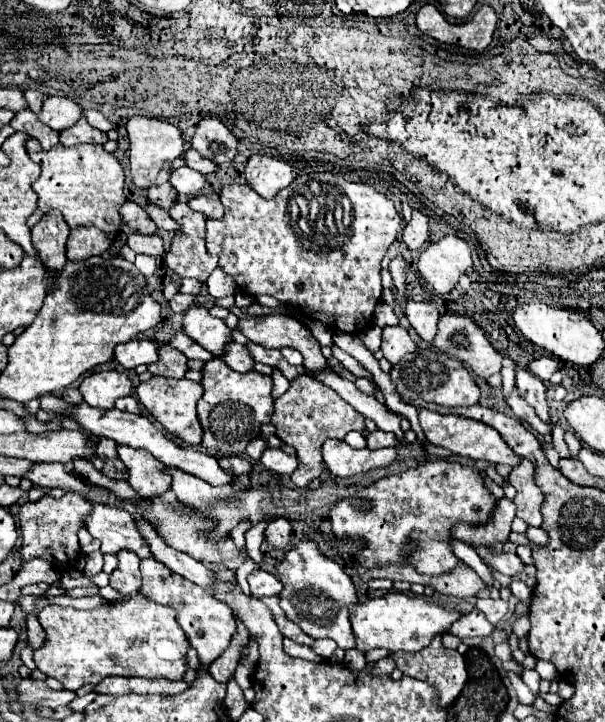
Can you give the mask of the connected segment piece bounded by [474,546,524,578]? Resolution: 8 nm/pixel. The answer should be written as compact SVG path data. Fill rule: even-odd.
M476 546L474 550L482 558L482 562L488 564L490 570L498 570L500 574L506 574L506 576L512 576L512 578L524 572L524 564L516 554L498 552L498 550L490 548L490 546Z

